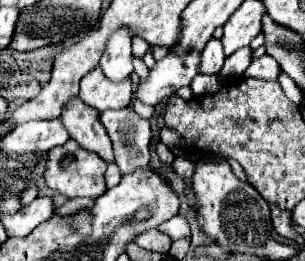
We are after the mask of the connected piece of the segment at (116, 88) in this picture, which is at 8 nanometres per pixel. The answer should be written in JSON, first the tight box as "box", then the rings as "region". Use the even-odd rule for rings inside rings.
{"box":[78,66,132,112],"region":[[[96,66],[80,80],[78,96],[100,112],[108,108],[126,108],[132,100],[132,80],[126,78],[126,82],[112,82],[102,74],[102,68]]]}

